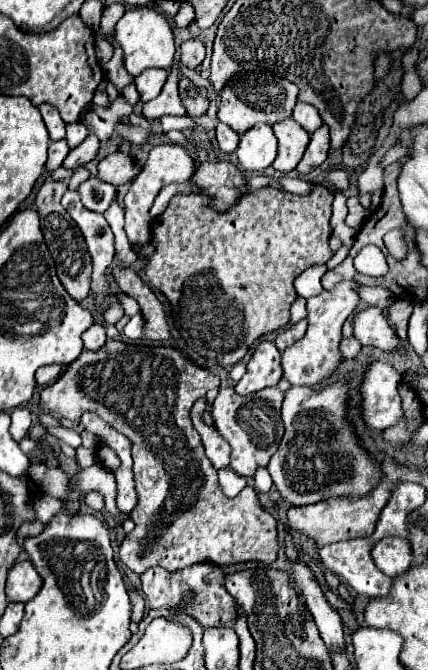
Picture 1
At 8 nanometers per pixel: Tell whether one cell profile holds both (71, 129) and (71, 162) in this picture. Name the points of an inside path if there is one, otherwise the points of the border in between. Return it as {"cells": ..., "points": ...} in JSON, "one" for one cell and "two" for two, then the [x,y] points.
{"cells":"two","points":[[71,149],[77,148],[80,144],[83,144],[84,140],[89,136],[89,133]]}

